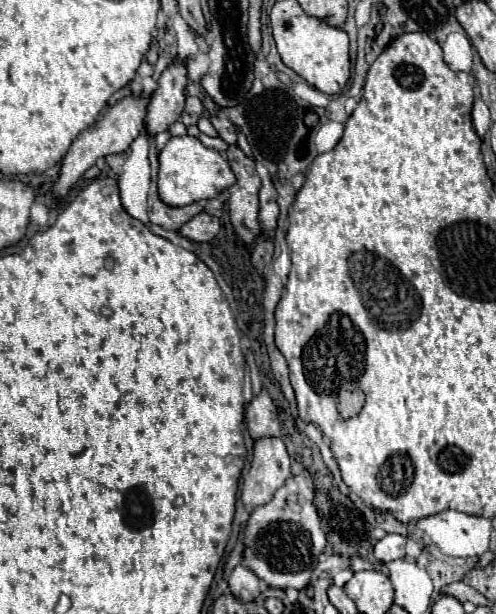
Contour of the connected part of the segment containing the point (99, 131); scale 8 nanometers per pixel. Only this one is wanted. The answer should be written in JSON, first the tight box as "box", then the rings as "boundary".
{"box":[54,94,150,196],"boundary":[[[130,94],[130,96],[122,98],[120,102],[116,102],[112,108],[108,108],[106,114],[104,114],[96,124],[92,124],[90,128],[86,128],[84,132],[80,132],[80,136],[72,142],[68,154],[64,156],[60,176],[58,176],[56,184],[54,184],[54,194],[56,194],[56,196],[66,196],[68,188],[70,188],[90,166],[94,166],[100,156],[126,152],[128,146],[132,144],[132,140],[134,140],[140,132],[144,132],[144,118],[146,118],[146,106],[148,106],[148,102],[150,102],[150,98],[144,98],[144,96],[138,96],[138,94]]]}

